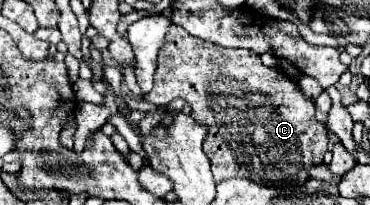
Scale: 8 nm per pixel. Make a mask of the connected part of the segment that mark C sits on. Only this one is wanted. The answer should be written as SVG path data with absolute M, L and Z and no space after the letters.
M171 25L165 43L159 49L155 85L145 99L153 105L167 105L177 97L185 99L191 105L191 117L207 127L203 149L211 159L217 183L231 177L245 177L267 187L303 185L309 179L309 169L323 163L329 137L327 129L315 119L313 101L307 99L299 85L283 75L281 69L263 65L259 55L249 49L225 49L189 35L183 27Z

